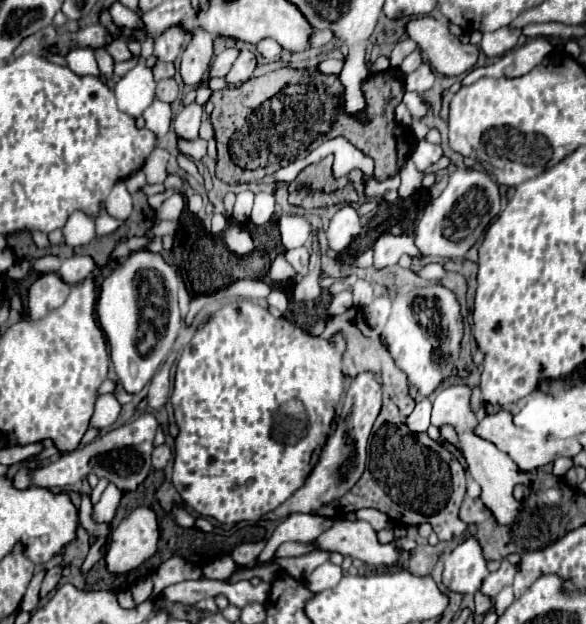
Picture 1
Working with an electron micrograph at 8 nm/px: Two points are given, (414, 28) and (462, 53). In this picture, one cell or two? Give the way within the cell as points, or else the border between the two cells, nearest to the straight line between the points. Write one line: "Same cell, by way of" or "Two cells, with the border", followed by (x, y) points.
Same cell, by way of (438, 42)

